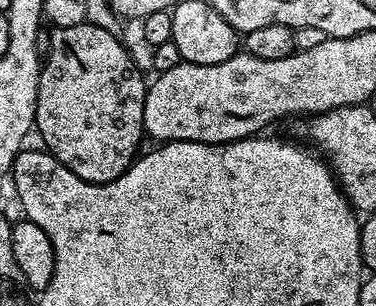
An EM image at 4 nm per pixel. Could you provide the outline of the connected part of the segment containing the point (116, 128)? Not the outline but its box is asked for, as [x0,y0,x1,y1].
[35,23,148,185]

